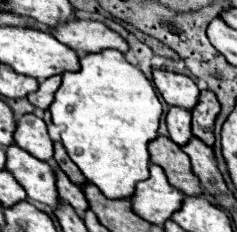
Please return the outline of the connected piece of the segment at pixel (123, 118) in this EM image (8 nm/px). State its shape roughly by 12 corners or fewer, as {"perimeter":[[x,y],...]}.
{"perimeter":[[102,22],[54,36],[80,56],[52,122],[106,198],[150,176],[162,114]]}

